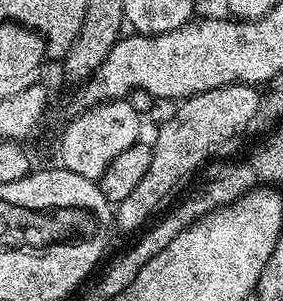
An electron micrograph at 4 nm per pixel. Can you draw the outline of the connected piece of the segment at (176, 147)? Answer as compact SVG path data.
M226 84L213 90L205 90L196 96L178 101L175 113L164 122L151 144L153 162L145 170L145 178L137 182L133 194L125 202L114 205L113 224L123 232L138 233L143 223L151 216L151 211L178 186L194 168L202 169L208 163L210 152L218 144L235 136L255 115L261 112L261 92L249 84Z

